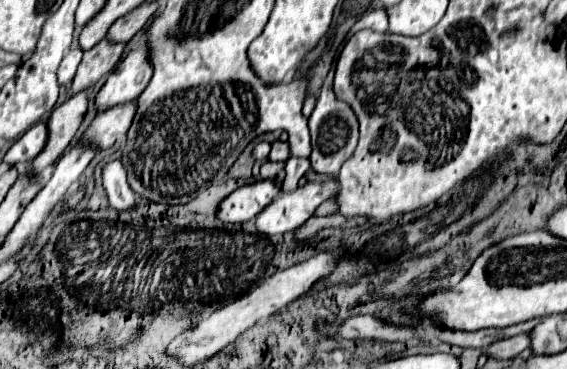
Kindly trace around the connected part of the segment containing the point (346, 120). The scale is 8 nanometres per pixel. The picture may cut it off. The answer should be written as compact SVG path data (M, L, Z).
M330 71L330 75L326 77L326 81L322 85L316 107L314 107L314 111L312 111L310 119L308 119L308 125L310 125L310 133L312 133L312 155L310 155L312 169L316 173L332 173L332 175L336 175L340 171L342 163L356 149L358 125L356 125L354 111L344 101L338 101L334 91L332 91L332 71Z

